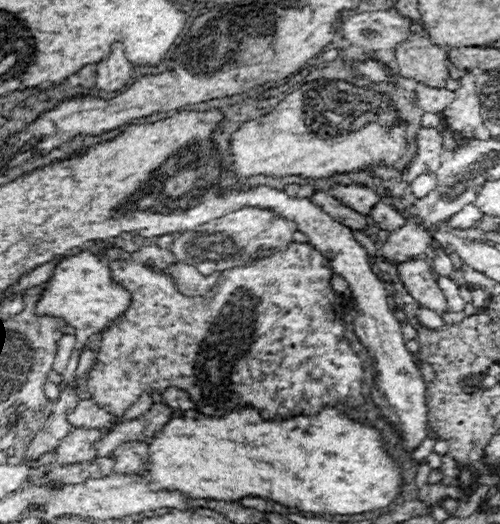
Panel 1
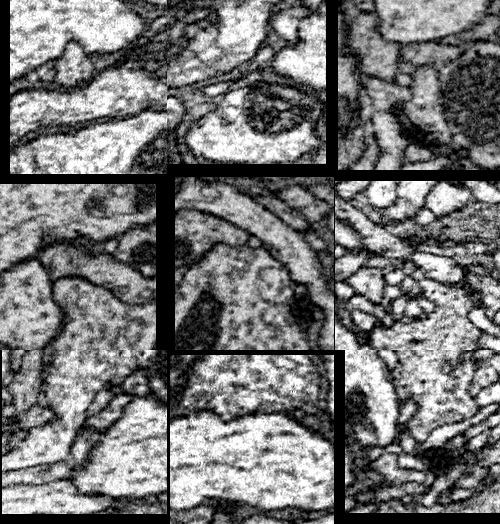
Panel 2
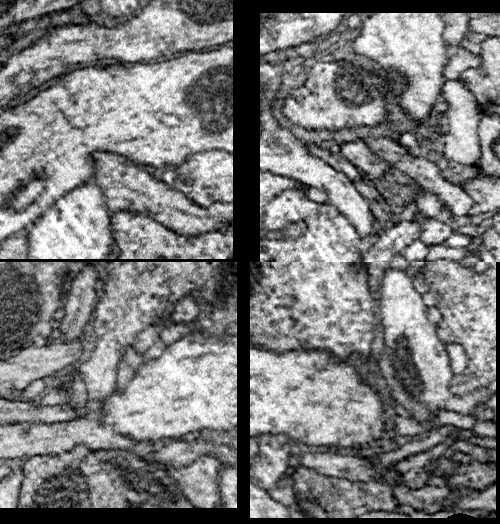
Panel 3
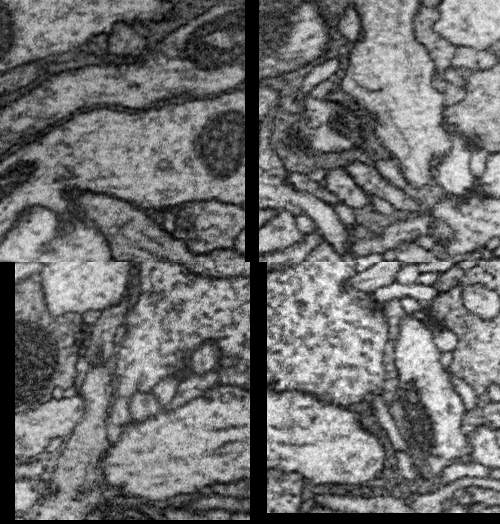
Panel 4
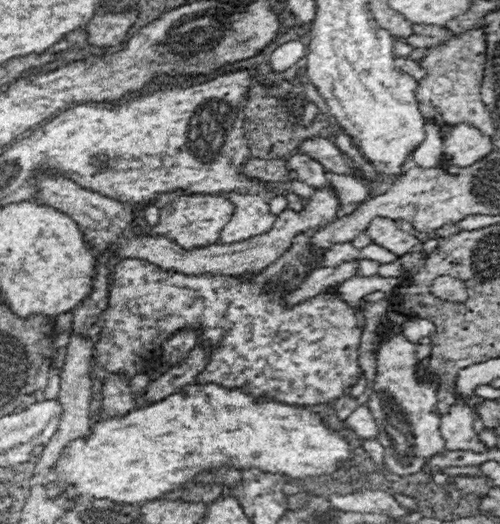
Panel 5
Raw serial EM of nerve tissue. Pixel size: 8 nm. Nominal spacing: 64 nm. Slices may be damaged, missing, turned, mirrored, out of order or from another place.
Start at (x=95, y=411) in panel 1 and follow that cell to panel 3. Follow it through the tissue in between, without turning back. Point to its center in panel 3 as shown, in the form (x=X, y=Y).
(x=8, y=378)

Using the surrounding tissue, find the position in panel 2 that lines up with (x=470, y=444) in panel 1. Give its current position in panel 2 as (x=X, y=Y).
(x=436, y=432)

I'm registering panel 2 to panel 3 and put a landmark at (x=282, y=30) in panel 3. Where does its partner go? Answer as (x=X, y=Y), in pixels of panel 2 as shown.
(x=194, y=59)

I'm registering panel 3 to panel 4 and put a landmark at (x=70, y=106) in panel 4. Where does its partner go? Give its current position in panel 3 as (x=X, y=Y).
(x=67, y=60)

